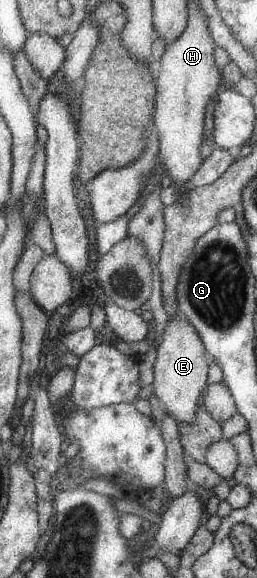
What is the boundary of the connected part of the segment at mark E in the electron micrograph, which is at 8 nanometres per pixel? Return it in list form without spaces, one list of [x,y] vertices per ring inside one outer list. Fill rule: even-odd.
[[[178,315],[169,316],[159,345],[155,347],[153,365],[153,395],[163,404],[167,415],[176,422],[193,423],[197,415],[197,399],[207,378],[207,353],[194,327]]]

